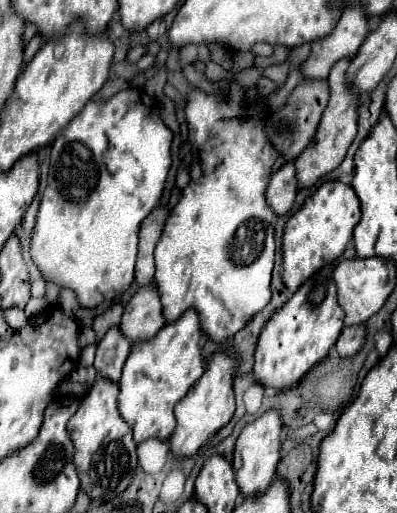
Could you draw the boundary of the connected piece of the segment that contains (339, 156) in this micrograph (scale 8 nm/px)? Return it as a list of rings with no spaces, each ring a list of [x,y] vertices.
[[[349,57],[339,59],[333,67],[331,73],[327,77],[329,87],[331,87],[331,99],[327,109],[323,111],[319,129],[313,137],[313,141],[309,143],[309,147],[293,161],[295,163],[295,175],[297,175],[297,185],[299,189],[307,189],[311,187],[319,177],[327,175],[329,171],[337,169],[341,165],[341,161],[345,159],[345,153],[349,149],[349,143],[353,143],[355,135],[357,135],[357,93],[349,89],[347,81],[345,81],[345,71],[349,67]]]

